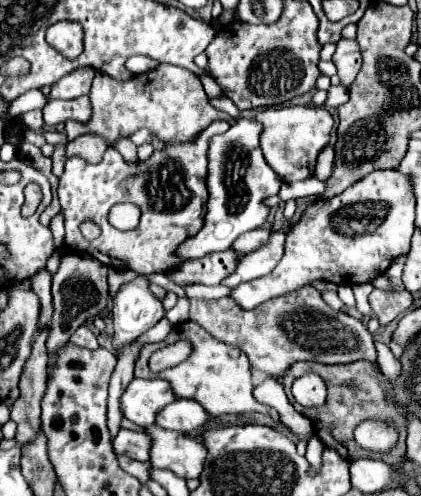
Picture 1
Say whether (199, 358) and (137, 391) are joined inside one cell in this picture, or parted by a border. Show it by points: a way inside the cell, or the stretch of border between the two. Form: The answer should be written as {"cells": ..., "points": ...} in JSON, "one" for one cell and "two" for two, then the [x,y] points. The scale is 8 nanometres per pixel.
{"cells":"two","points":[[135,377],[148,380],[162,379],[166,382],[169,382],[170,388],[172,389],[172,392],[174,393],[174,396],[176,396],[177,399]]}

